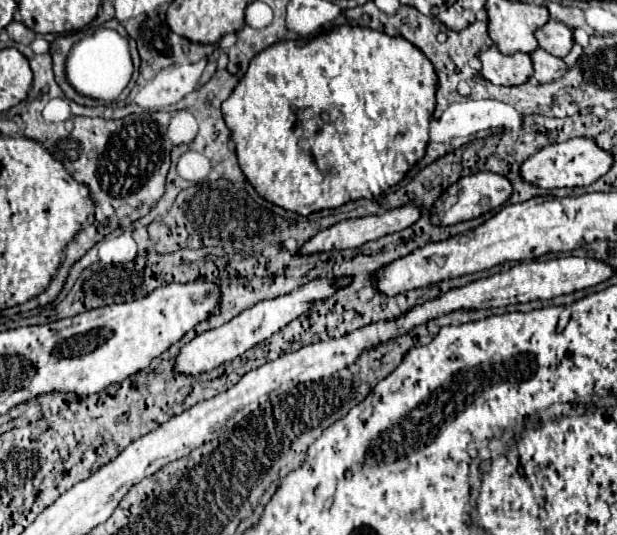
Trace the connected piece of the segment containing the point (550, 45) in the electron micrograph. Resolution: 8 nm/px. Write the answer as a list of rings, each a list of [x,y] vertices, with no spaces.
[[[551,19],[537,31],[539,47],[555,57],[565,57],[573,47],[573,31],[561,21]]]

